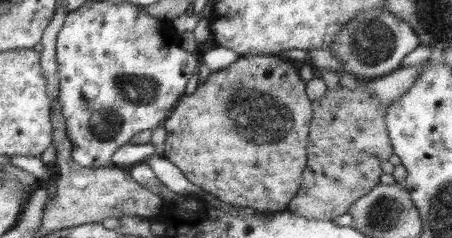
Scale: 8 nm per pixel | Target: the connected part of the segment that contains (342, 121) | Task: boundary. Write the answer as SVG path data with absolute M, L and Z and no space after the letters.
M359 79L354 90L346 87L328 90L324 96L311 101L313 119L308 135L307 164L298 192L290 201L287 209L306 219L334 220L338 215L348 213L353 202L367 195L380 182L383 175L382 163L393 155L391 140L386 130L387 110L390 103L382 104L380 96L364 88L362 82L371 79Z

